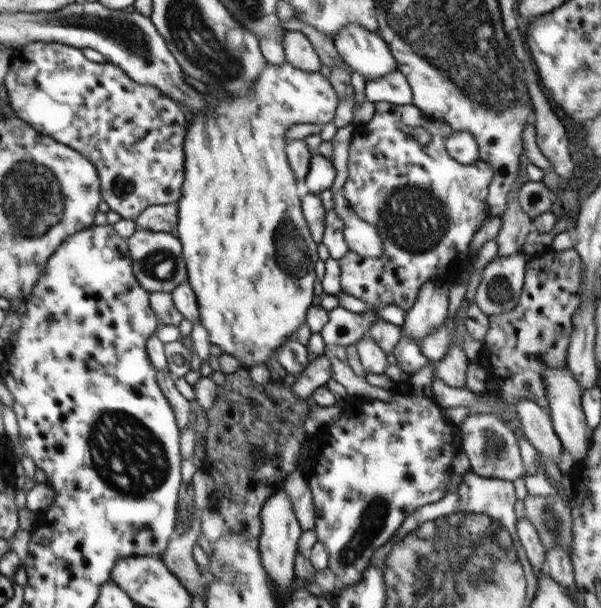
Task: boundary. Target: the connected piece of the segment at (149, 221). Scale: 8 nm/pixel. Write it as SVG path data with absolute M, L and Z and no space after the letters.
M177 202L166 205L150 205L135 217L135 222L142 229L172 233L177 227L179 205Z

